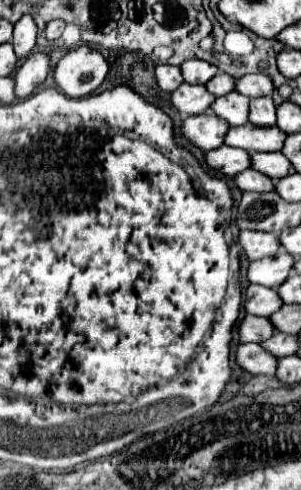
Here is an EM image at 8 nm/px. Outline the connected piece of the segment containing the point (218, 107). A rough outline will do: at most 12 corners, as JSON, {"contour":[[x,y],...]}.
{"contour":[[231,91],[209,107],[229,125],[247,123],[249,99]]}

